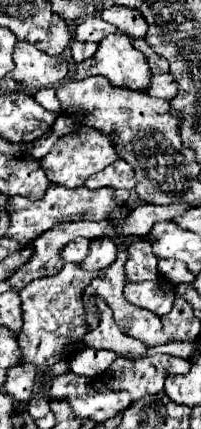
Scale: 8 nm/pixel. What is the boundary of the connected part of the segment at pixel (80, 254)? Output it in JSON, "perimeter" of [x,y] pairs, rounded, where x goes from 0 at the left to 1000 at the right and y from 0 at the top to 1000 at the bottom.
{"perimeter":[[[398,555],[398,564],[328,569],[328,578],[308,583],[308,606],[318,611],[408,611],[438,597],[438,583],[448,583],[448,559]]]}

